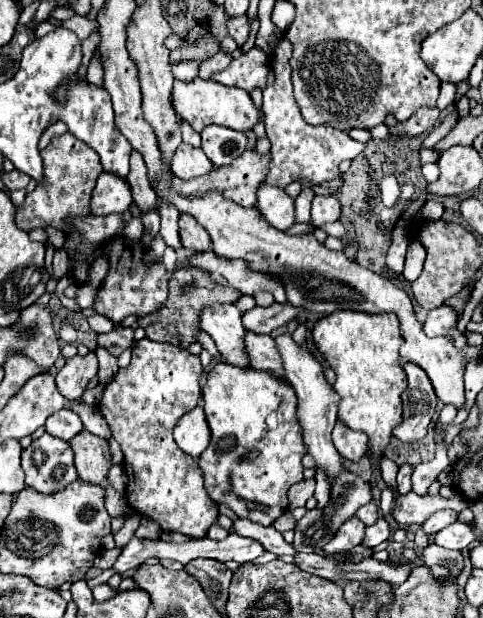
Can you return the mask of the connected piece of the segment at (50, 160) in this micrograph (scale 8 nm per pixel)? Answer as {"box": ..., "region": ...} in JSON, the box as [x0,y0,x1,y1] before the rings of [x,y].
{"box":[16,133,102,231],"region":[[[70,133],[52,139],[52,143],[42,151],[42,159],[44,159],[44,183],[38,183],[38,187],[26,195],[24,205],[16,209],[16,225],[22,231],[30,231],[44,225],[52,225],[66,231],[64,217],[88,215],[90,195],[92,189],[96,187],[98,175],[102,173],[100,159],[90,147],[74,139]]]}

